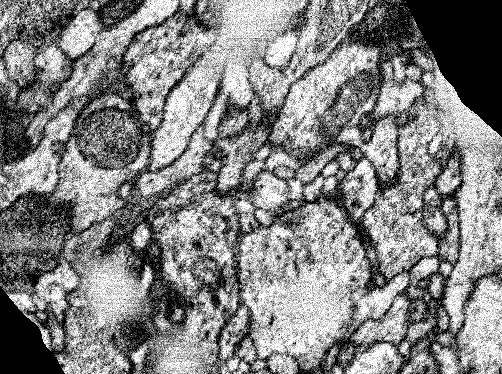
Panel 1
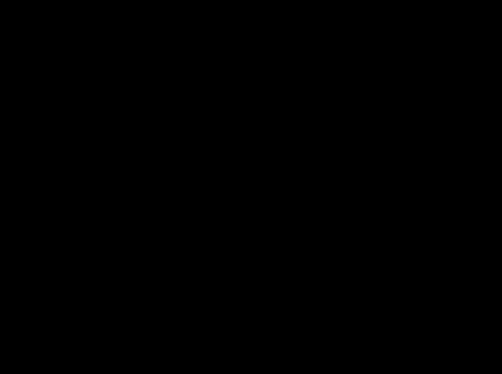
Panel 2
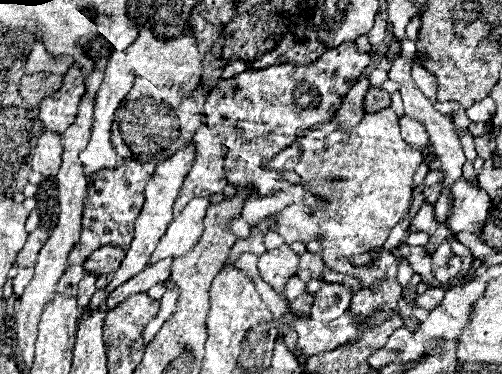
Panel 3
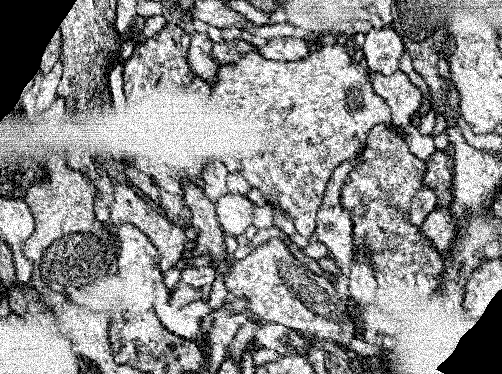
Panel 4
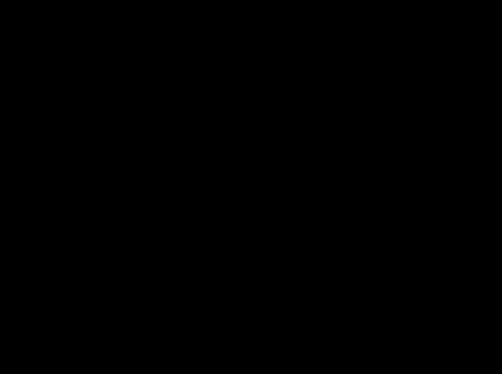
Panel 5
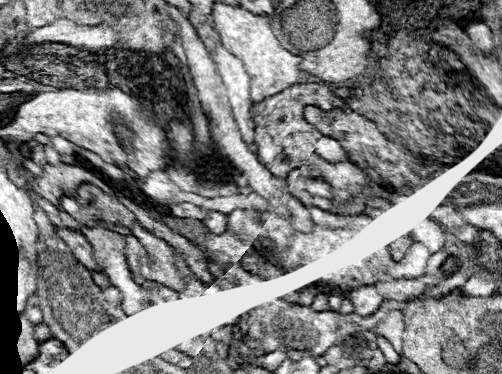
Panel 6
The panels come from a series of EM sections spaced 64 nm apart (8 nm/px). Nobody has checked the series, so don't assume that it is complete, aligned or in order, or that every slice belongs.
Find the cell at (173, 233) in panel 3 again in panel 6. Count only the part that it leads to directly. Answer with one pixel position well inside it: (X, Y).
(232, 74)

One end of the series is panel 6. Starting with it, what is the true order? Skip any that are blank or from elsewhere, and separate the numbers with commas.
6, 3, 1, 4

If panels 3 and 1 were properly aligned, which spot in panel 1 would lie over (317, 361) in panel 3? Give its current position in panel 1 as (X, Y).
(401, 145)

